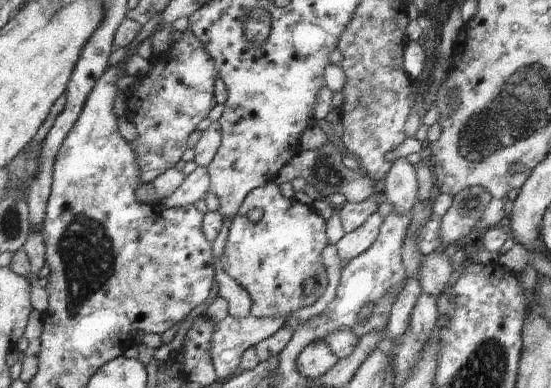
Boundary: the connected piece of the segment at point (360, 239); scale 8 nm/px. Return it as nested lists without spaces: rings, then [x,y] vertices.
[[[375,211],[373,215],[367,217],[367,221],[361,227],[357,227],[354,231],[341,237],[335,243],[340,261],[345,260],[349,262],[361,253],[364,253],[377,238],[377,233],[383,219],[384,217]]]

